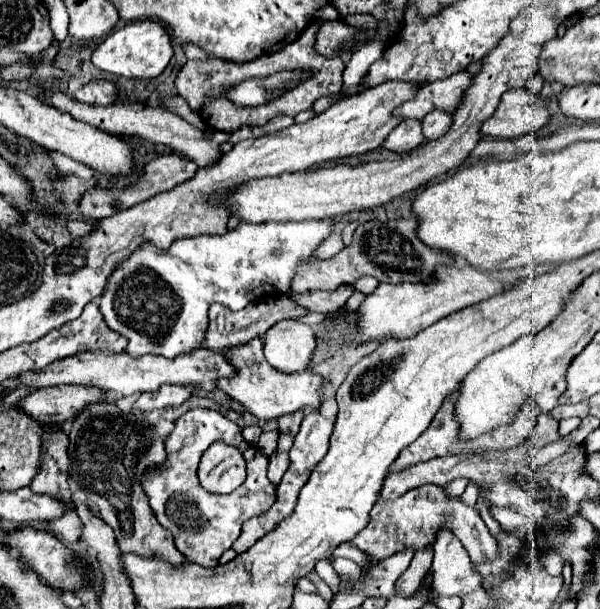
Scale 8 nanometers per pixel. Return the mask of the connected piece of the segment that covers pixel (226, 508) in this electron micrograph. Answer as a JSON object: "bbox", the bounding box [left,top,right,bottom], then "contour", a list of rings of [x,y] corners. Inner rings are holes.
{"bbox":[142,410,276,568],"contour":[[[190,410],[186,412],[184,416],[178,418],[176,422],[176,428],[174,432],[170,434],[170,438],[166,440],[166,452],[168,452],[168,458],[166,458],[166,464],[168,464],[168,470],[164,466],[160,468],[152,468],[144,474],[142,478],[142,488],[146,490],[148,498],[150,498],[150,506],[152,510],[156,512],[156,518],[158,522],[168,528],[176,540],[176,548],[190,560],[190,562],[196,562],[200,566],[206,566],[206,568],[214,568],[218,566],[218,558],[234,544],[234,540],[240,536],[240,530],[242,530],[242,524],[246,520],[250,520],[252,516],[258,516],[262,512],[266,512],[274,502],[276,502],[276,484],[272,484],[266,476],[266,468],[268,468],[268,458],[252,444],[246,444],[244,438],[242,438],[242,430],[236,422],[228,420],[226,416],[222,416],[220,412],[216,410]],[[214,442],[226,442],[230,446],[236,446],[242,450],[242,456],[248,464],[248,478],[246,482],[234,490],[232,494],[228,496],[222,496],[222,494],[206,494],[206,490],[200,488],[200,482],[198,482],[198,476],[196,476],[196,468],[198,468],[198,462],[202,458],[202,454],[208,450],[210,444]]]}

